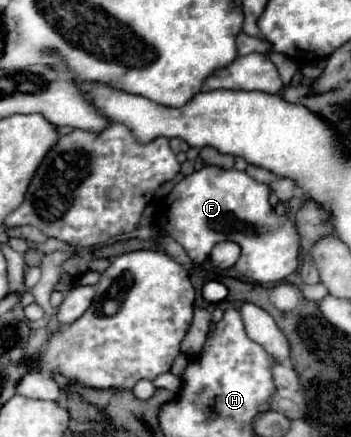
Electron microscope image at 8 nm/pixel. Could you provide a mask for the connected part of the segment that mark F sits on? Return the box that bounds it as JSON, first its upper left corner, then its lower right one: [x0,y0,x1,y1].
[163,166,299,285]

